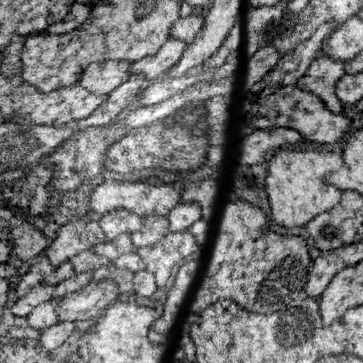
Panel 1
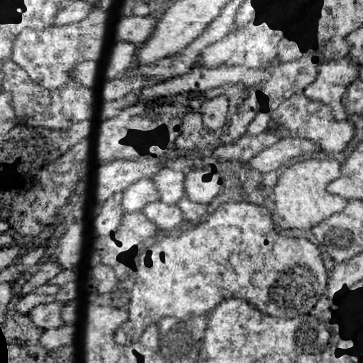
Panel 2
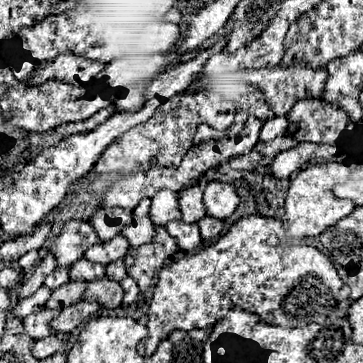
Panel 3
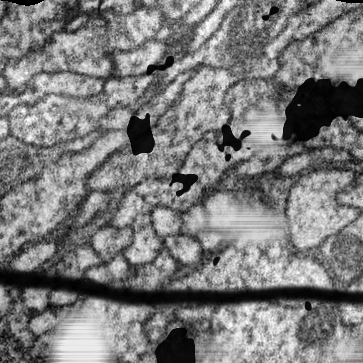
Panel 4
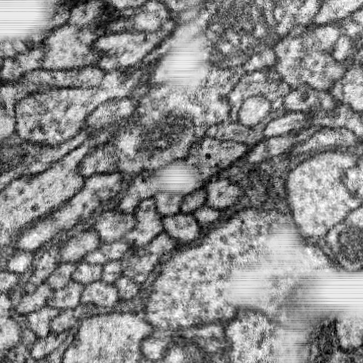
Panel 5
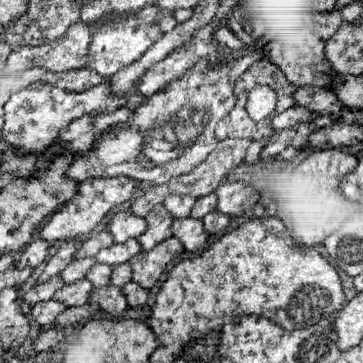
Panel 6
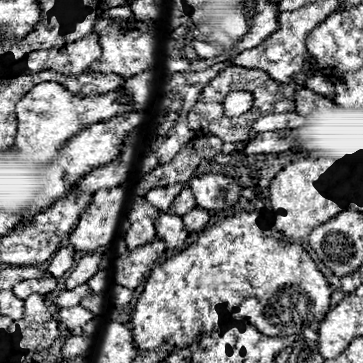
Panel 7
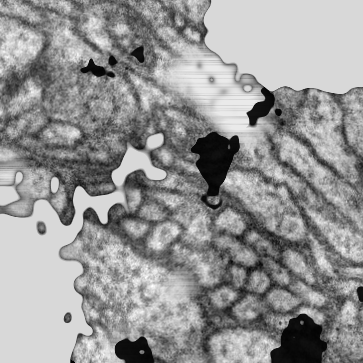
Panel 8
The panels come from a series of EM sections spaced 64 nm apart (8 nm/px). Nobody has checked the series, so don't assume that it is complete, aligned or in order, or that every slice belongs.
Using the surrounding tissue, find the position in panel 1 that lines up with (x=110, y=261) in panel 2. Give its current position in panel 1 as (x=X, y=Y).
(x=156, y=272)

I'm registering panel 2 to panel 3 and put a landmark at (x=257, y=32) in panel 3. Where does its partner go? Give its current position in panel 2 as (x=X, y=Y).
(x=251, y=32)

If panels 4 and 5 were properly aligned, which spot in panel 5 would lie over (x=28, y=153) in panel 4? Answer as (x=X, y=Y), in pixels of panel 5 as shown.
(x=32, y=145)

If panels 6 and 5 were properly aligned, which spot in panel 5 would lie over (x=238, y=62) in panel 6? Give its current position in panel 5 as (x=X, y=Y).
(x=234, y=72)

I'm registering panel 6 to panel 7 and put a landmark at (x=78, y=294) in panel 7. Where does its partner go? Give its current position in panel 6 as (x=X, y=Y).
(x=56, y=286)

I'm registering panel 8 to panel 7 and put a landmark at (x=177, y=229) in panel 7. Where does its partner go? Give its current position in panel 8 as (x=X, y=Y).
(x=158, y=234)

